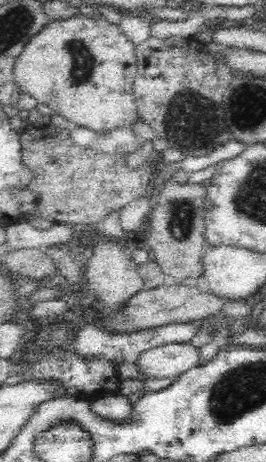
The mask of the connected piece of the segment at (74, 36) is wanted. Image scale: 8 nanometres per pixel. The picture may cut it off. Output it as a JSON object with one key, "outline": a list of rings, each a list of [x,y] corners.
{"outline":[[[81,16],[51,20],[16,58],[18,88],[59,115],[97,131],[129,127],[137,119],[131,96],[135,80],[135,46],[105,18]]]}

